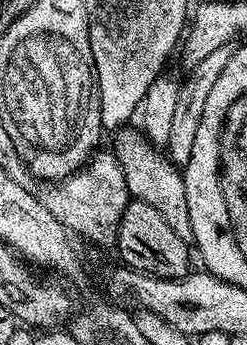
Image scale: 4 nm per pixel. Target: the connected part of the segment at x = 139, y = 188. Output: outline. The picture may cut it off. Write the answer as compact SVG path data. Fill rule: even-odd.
M122 126L116 129L111 145L113 157L123 168L123 178L127 178L127 190L134 200L147 202L171 226L171 231L179 234L187 242L192 241L191 214L187 211L187 198L185 197L185 178L182 169L178 168L158 145L146 140L136 127Z

